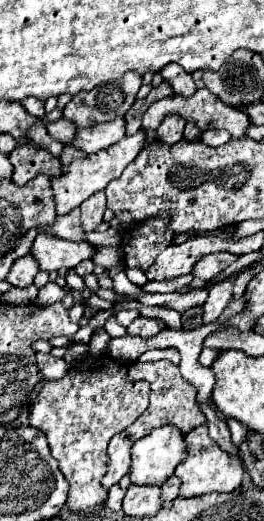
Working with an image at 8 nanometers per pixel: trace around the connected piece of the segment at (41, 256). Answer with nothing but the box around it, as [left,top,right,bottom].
[30,234,94,272]

